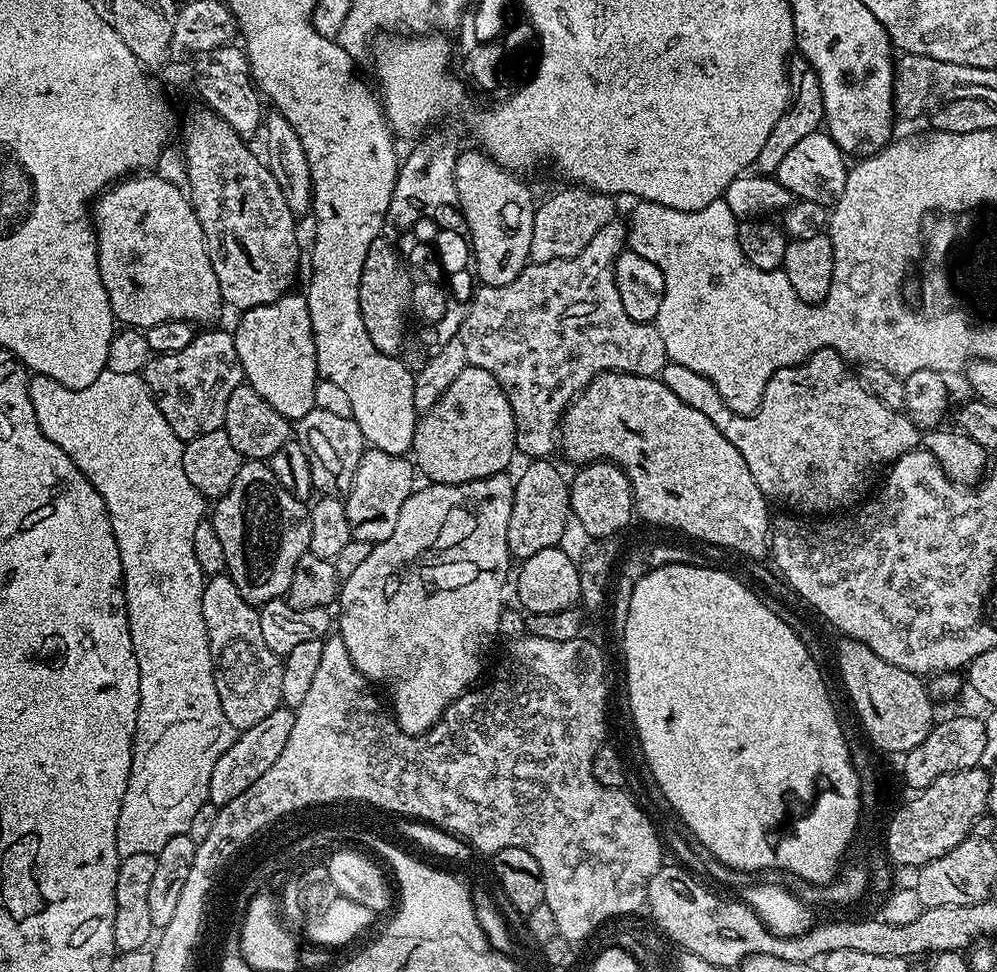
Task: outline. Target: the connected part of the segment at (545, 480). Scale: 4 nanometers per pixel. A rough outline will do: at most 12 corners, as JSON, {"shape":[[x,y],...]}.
{"shape":[[548,458],[515,477],[508,550],[557,547],[569,481]]}

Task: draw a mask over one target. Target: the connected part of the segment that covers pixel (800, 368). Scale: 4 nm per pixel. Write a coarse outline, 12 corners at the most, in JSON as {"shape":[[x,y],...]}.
{"shape":[[823,348],[750,416],[664,364],[789,513],[859,505],[922,429]]}

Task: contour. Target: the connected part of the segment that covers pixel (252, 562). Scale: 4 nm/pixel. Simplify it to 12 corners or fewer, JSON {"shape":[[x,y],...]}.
{"shape":[[244,460],[210,519],[226,575],[287,597],[310,546],[305,501]]}

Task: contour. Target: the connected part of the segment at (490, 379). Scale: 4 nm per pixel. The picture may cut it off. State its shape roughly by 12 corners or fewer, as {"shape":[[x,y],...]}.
{"shape":[[467,367],[416,421],[410,449],[433,484],[505,471],[514,410]]}

